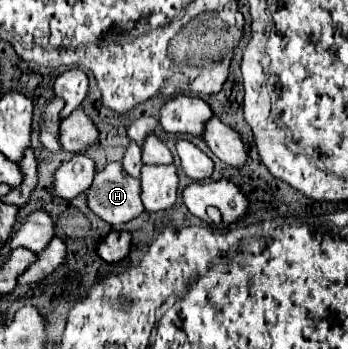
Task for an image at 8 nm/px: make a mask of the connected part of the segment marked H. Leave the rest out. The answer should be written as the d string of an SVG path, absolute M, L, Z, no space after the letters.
M120 162L108 164L96 172L92 186L86 192L88 208L110 226L120 226L144 212L140 200L140 182L122 172Z

